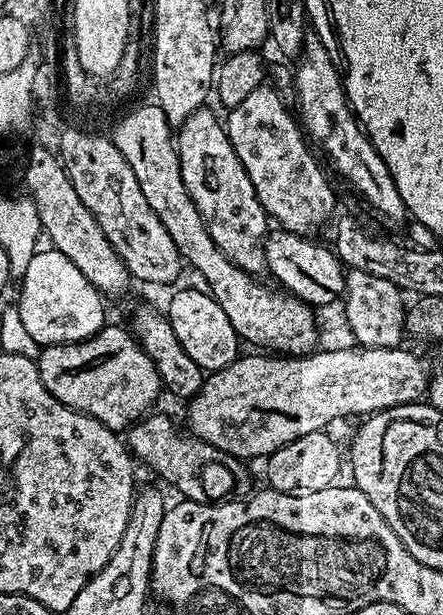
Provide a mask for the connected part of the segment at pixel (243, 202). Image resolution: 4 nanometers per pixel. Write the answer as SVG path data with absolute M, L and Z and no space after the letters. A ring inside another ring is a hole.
M199 107L184 123L178 124L181 177L217 249L221 249L235 267L259 277L267 271L263 241L269 230L269 216L257 197L257 189L253 189L253 181L249 181L249 173L245 173L245 165L241 165L229 141L224 120L220 116L218 119L209 108Z

